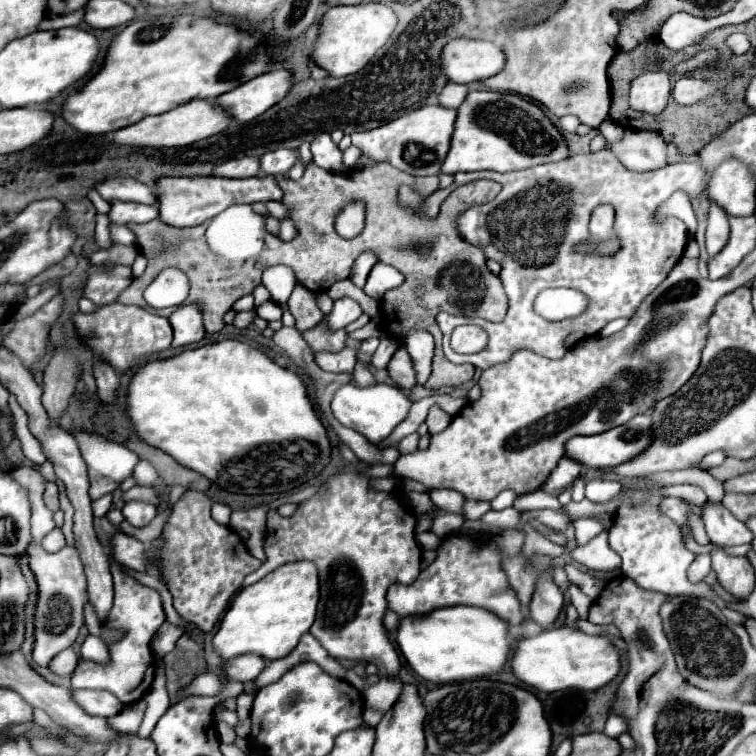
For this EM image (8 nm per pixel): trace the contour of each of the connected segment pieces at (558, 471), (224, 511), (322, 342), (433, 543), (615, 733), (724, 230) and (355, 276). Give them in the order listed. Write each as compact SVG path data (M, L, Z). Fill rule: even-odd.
M561 459L557 463L557 467L551 471L551 475L547 477L547 481L541 485L541 491L545 491L547 495L559 495L561 489L569 487L577 479L581 469L583 469L583 465L579 465L577 461Z
M215 503L213 509L211 509L211 513L213 513L213 519L215 519L219 525L229 525L231 509L229 509L227 505L223 505L223 503Z
M321 321L317 327L305 331L303 339L309 343L313 353L319 353L319 351L333 351L333 353L337 353L337 351L345 349L347 331L341 329L341 331L329 333L327 327L325 327L325 321Z
M433 531L419 533L419 535L417 535L417 541L419 541L419 545L421 545L423 549L437 549L439 543L441 543L441 539L439 539Z
M609 711L609 717L607 717L607 723L605 723L603 733L607 733L609 737L615 737L617 739L625 731L627 731L627 725L623 725L623 717L615 717L615 713Z
M711 203L709 227L705 237L707 237L709 259L713 259L729 241L729 219L727 219L727 213L717 203Z
M371 251L361 253L361 255L357 257L357 261L355 261L355 265L351 267L349 279L351 279L357 287L363 287L367 275L369 275L369 271L371 271L371 267L375 265L375 261L377 261L377 257L375 257Z

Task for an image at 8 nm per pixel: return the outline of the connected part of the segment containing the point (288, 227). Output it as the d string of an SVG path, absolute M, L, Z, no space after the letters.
M281 219L279 221L279 235L277 237L283 239L283 241L291 241L295 237L295 227L291 225L289 219Z

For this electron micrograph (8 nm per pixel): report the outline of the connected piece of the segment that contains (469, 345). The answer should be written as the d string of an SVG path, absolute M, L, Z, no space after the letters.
M461 325L453 331L451 347L459 353L477 353L483 345L487 345L487 333L477 325Z

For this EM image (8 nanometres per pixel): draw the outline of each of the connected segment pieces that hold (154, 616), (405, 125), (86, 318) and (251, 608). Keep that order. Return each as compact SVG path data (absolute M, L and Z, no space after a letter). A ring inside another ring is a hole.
M111 561L111 573L115 581L115 603L109 613L109 621L105 627L117 627L125 629L127 635L119 643L109 647L111 663L99 665L93 661L79 661L73 677L71 677L71 689L107 689L117 699L123 699L123 703L135 703L145 697L153 683L153 655L149 649L151 637L165 621L165 613L161 607L161 597L155 589L141 585L139 581L127 577L119 563Z
M427 105L427 107L405 111L403 115L389 121L387 125L381 125L379 129L351 133L351 139L353 139L353 145L357 145L367 157L371 157L375 161L387 161L393 167L397 167L405 173L411 173L415 177L437 175L439 167L449 151L455 115L457 115L455 109Z
M111 303L99 307L93 315L77 313L73 317L77 333L85 345L93 349L93 353L99 353L103 361L111 363L117 371L129 369L135 361L141 361L145 357L151 357L157 351L163 351L171 345L173 331L167 317L153 315L137 305L121 305Z
M309 561L287 563L261 581L243 587L231 601L225 617L221 619L219 631L213 637L213 649L221 659L239 657L243 653L263 655L273 661L289 655L299 637L309 631L315 621L319 601L319 579L317 569Z

